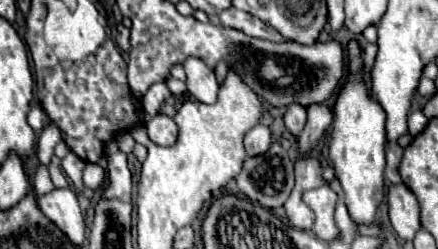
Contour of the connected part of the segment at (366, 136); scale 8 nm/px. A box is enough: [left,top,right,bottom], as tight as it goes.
[329,42,385,226]

